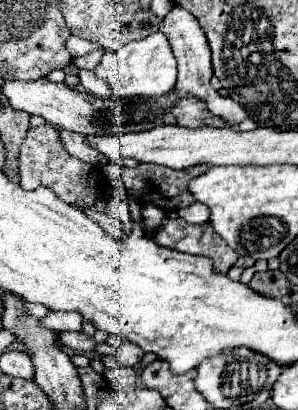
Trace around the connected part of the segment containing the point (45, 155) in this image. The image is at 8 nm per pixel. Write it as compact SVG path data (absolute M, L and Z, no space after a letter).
M50 123L30 129L22 143L20 185L26 191L32 191L40 185L50 187L62 201L66 201L74 207L92 207L96 211L106 211L106 207L108 207L108 195L104 193L104 187L102 187L102 185L106 185L104 175L94 165L72 157L64 149L58 131Z

